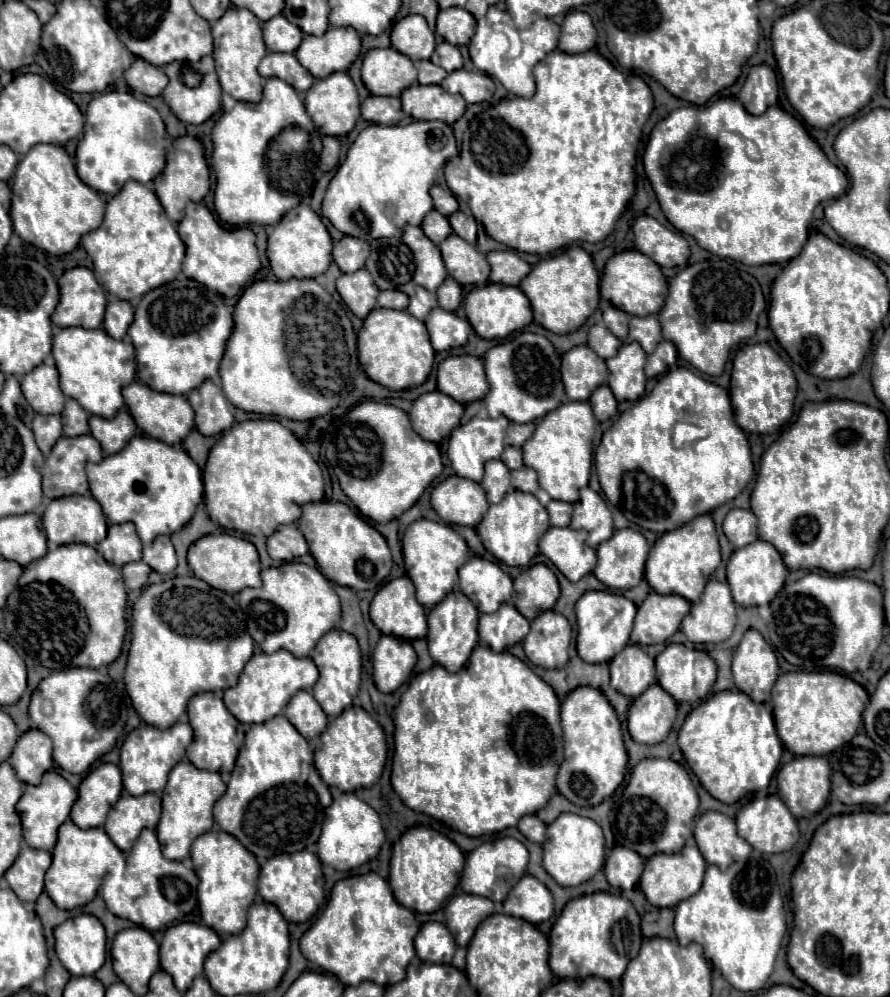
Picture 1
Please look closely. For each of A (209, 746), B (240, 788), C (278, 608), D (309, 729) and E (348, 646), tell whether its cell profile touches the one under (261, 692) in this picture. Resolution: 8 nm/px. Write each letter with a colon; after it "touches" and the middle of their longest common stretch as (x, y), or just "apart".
A: touches (228, 709)
B: touches (273, 716)
C: touches (284, 650)
D: touches (294, 695)
E: touches (316, 670)

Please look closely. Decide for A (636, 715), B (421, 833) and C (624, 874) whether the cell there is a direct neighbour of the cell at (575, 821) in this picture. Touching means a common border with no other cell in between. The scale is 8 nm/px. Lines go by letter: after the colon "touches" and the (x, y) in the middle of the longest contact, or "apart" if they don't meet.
A: apart
B: apart
C: touches (604, 860)

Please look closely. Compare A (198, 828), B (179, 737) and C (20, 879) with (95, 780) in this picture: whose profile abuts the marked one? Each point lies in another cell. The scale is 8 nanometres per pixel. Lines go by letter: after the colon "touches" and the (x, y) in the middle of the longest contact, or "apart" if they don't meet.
A: apart
B: touches (121, 779)
C: apart

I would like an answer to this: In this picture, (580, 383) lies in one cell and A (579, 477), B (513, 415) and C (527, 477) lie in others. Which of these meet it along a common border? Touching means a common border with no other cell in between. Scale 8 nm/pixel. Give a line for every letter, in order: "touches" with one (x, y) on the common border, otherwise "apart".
A: touches (577, 400)
B: touches (561, 378)
C: apart

